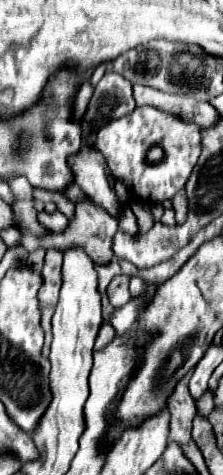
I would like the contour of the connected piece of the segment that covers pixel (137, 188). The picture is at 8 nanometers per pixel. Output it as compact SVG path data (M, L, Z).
M136 107L134 113L128 113L126 117L114 119L108 125L100 127L96 149L104 155L112 175L116 179L122 179L128 187L134 187L134 195L138 199L146 203L162 203L162 201L172 199L174 193L186 185L186 177L190 177L200 157L200 131L202 129L198 125L184 123L182 119L170 113L162 113L154 107Z

